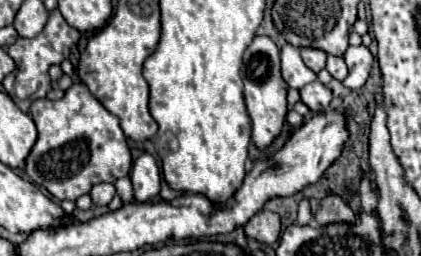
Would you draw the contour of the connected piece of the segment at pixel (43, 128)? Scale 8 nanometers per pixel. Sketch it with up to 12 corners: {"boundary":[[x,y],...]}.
{"boundary":[[82,83],[38,99],[24,173],[78,199],[132,169],[116,115]]}

